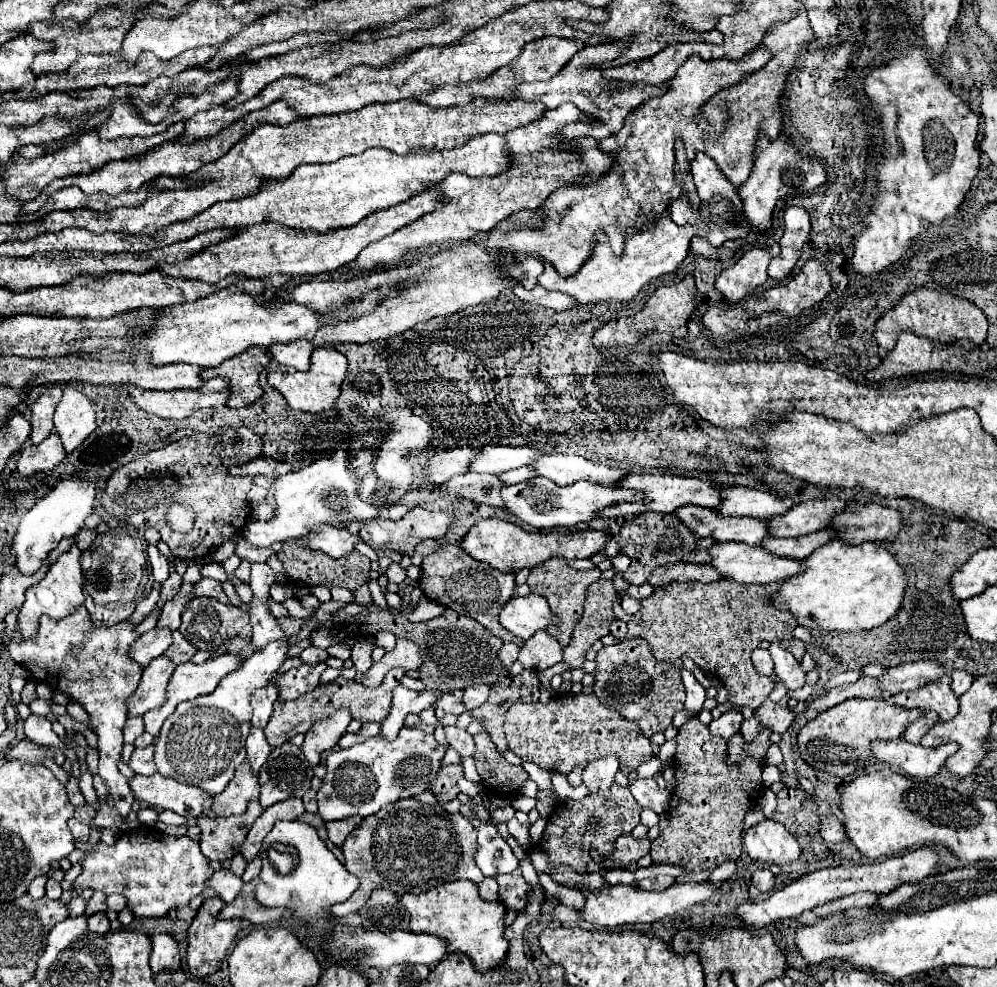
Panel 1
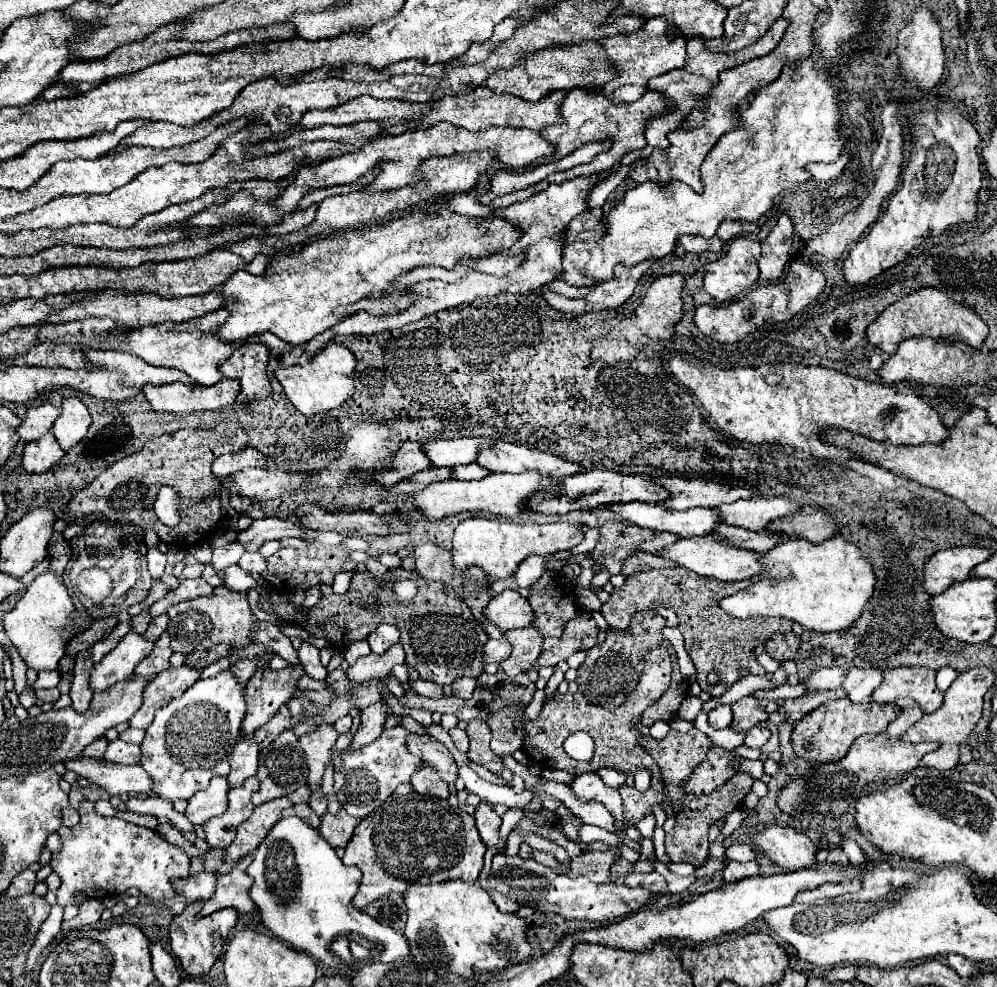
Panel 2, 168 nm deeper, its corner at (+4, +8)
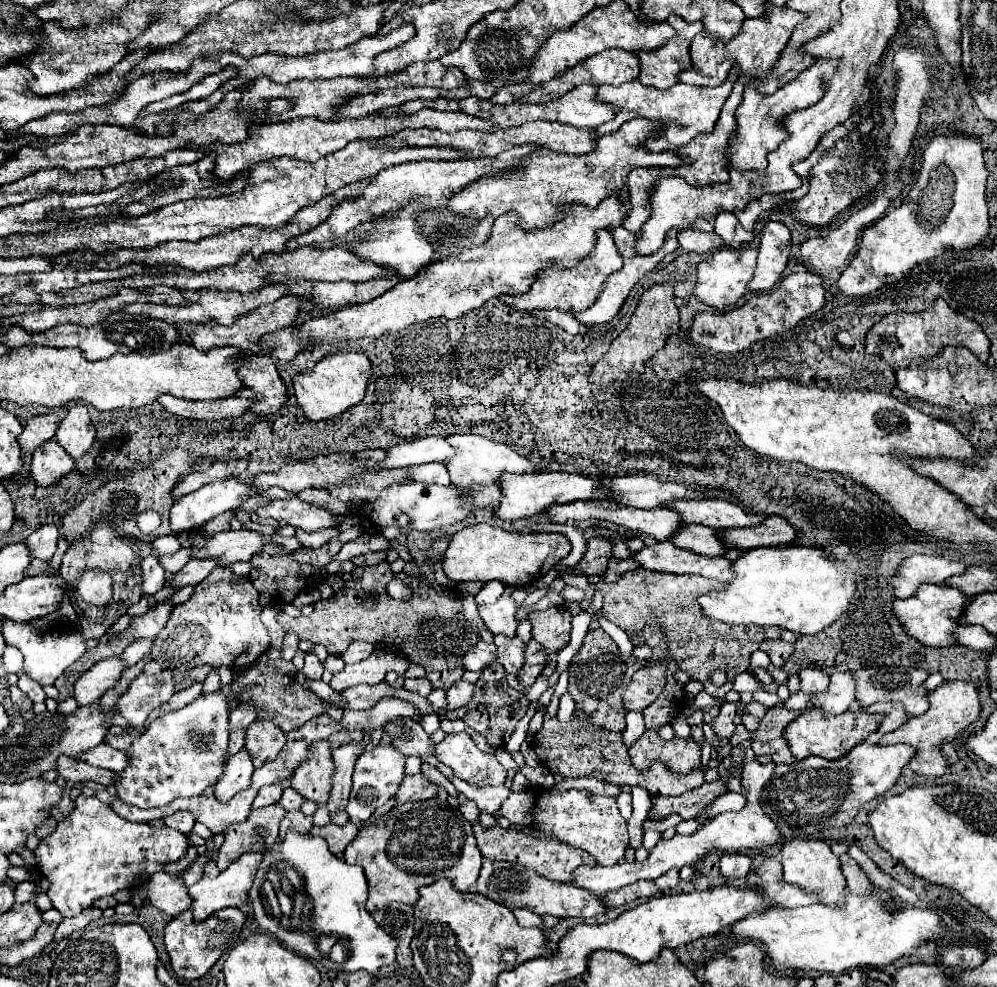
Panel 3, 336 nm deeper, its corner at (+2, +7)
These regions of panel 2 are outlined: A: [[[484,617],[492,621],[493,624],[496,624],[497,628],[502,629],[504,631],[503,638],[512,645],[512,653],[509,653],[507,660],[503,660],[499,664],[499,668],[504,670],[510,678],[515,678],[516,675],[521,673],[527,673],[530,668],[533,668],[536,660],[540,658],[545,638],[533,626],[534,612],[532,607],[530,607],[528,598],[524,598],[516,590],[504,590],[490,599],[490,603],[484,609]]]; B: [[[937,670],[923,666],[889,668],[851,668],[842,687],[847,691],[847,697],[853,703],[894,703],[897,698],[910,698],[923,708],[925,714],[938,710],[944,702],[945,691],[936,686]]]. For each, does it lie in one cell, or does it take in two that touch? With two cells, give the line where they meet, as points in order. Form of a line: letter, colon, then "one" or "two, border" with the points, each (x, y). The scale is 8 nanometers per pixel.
A: two, border (532, 625), (515, 627), (504, 631)
B: two, border (883, 670), (882, 681), (872, 692), (871, 700)

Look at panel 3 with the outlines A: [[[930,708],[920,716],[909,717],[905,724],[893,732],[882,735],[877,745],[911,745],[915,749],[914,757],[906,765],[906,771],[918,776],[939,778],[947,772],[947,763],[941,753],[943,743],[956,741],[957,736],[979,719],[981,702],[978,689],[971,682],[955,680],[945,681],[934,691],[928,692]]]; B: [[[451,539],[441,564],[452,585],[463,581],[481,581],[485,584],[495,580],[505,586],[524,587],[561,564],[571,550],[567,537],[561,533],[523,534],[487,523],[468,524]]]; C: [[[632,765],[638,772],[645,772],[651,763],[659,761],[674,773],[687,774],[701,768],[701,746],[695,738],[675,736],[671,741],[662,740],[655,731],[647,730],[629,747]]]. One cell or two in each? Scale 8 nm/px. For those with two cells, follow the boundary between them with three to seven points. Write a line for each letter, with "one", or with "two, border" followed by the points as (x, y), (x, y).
A: one
B: one
C: one

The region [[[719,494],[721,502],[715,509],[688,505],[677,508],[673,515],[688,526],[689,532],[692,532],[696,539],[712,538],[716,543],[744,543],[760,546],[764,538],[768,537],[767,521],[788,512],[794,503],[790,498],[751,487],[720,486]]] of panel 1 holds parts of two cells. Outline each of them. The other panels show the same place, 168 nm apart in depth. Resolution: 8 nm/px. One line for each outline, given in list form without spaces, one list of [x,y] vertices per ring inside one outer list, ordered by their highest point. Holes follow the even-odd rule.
[[[720,486],[721,502],[715,512],[727,517],[760,518],[768,521],[792,508],[793,500],[780,495],[742,486]]]
[[[688,505],[677,508],[674,517],[688,526],[696,539],[712,538],[716,543],[744,543],[760,546],[768,537],[767,521],[760,518],[727,517],[715,509]]]

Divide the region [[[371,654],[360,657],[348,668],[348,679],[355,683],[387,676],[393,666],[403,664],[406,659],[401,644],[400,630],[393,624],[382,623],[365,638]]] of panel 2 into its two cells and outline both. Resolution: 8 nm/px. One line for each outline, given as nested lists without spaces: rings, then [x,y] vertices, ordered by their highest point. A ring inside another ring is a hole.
[[[382,623],[365,638],[373,654],[385,654],[388,649],[401,641],[400,630],[393,624]]]
[[[398,641],[385,654],[371,653],[360,657],[347,669],[348,679],[355,683],[367,682],[374,678],[383,679],[391,672],[393,666],[403,664],[405,659],[404,647],[401,641]]]

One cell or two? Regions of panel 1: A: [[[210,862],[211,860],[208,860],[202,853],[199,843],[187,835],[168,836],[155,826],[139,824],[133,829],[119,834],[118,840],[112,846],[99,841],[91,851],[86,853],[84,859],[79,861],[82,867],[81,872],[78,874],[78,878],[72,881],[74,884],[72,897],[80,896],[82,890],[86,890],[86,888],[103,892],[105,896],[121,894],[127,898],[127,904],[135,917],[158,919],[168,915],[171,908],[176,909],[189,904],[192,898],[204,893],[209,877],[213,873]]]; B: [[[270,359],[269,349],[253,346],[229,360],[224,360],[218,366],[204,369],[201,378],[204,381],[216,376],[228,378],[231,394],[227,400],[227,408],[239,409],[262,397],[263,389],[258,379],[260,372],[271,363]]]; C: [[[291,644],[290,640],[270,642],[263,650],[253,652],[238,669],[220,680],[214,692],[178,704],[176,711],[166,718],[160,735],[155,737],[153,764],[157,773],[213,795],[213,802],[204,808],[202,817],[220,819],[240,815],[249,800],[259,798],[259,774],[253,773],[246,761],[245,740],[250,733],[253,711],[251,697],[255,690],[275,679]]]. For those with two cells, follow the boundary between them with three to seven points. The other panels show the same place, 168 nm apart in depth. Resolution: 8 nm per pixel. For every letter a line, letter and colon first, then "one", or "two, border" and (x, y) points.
A: one
B: one
C: two, border (245, 761), (235, 770), (222, 790), (213, 795)

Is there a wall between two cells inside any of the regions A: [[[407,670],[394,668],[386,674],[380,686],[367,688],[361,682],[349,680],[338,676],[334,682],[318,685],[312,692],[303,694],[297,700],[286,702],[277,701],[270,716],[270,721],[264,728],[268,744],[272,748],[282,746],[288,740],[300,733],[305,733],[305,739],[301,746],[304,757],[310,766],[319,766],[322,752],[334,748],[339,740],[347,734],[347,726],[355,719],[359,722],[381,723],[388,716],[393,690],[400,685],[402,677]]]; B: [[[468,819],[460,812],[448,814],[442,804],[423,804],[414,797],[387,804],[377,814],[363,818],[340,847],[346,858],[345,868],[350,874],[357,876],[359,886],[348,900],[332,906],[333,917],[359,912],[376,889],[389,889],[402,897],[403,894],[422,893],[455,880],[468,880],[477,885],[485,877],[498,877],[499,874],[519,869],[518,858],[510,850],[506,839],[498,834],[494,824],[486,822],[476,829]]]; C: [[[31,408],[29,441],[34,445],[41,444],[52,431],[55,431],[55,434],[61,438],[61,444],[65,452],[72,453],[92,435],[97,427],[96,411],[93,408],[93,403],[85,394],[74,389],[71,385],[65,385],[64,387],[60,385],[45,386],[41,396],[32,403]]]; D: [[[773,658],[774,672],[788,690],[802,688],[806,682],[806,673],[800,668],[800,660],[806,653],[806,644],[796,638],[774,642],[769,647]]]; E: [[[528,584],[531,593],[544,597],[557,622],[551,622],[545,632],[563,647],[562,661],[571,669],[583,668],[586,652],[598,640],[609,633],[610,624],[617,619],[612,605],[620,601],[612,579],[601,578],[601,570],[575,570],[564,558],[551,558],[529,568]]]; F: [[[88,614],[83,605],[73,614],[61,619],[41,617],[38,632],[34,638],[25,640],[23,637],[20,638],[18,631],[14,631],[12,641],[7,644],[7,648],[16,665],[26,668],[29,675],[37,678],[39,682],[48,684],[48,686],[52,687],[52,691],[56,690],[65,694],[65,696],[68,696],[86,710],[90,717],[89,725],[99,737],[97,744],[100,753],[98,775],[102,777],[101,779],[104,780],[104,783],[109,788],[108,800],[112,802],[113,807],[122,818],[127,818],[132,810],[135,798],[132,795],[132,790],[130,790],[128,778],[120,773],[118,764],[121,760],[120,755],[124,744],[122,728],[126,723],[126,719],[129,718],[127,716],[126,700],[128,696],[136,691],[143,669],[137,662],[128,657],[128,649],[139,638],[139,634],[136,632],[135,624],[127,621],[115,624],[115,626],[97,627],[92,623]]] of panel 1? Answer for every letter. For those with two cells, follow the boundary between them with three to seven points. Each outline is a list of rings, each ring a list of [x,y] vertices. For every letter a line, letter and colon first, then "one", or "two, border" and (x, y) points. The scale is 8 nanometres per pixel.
A: two, border (352, 719), (349, 711), (344, 706), (341, 706), (332, 715), (319, 719), (304, 732)
B: two, border (477, 829), (474, 858), (484, 877)
C: two, border (63, 387), (61, 398), (55, 407), (52, 417), (53, 430)
D: two, border (781, 642), (779, 644), (789, 651), (799, 663)
E: two, border (600, 576), (585, 590), (582, 613), (572, 628), (570, 640), (563, 647)
F: one

